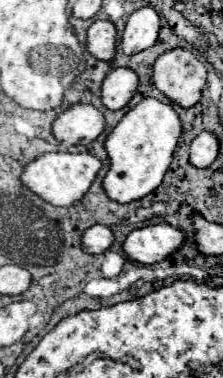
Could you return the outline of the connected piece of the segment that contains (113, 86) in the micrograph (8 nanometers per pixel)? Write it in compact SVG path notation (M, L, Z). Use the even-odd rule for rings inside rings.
M131 68L111 70L101 84L101 102L107 110L121 110L137 92L137 74Z

